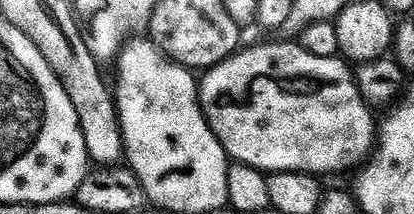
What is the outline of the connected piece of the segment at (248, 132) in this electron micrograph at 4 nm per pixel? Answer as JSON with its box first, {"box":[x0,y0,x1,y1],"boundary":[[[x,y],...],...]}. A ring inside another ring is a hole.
{"box":[200,43,376,175],"boundary":[[[294,43],[294,45],[260,45],[252,49],[245,49],[243,48],[235,53],[233,57],[227,57],[219,65],[215,65],[213,69],[203,76],[206,78],[203,79],[202,77],[200,81],[202,113],[206,116],[216,139],[226,149],[226,155],[230,159],[233,159],[239,165],[260,169],[267,175],[277,175],[279,173],[323,175],[322,173],[342,173],[345,169],[355,168],[354,170],[357,170],[371,156],[372,150],[376,145],[376,121],[374,125],[374,117],[370,114],[370,111],[372,112],[371,106],[362,97],[355,70],[345,60],[338,57],[317,57],[302,48],[301,44],[298,43]]]}

